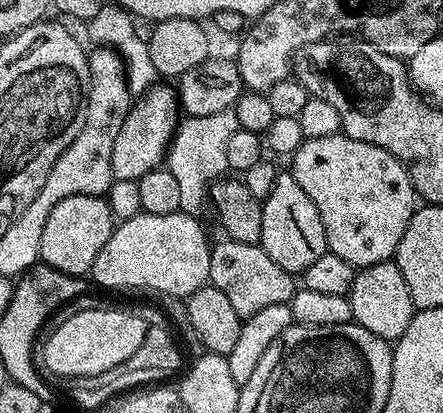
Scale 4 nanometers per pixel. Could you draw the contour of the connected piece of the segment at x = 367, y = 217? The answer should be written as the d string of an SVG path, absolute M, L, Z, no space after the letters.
M337 134L330 138L306 138L302 142L302 146L298 146L298 150L290 157L290 164L292 164L290 165L292 176L298 178L298 186L302 186L302 190L306 190L306 194L310 194L310 202L314 202L314 206L318 206L322 226L326 230L326 242L328 243L329 252L333 252L335 256L346 262L350 262L353 268L357 270L369 268L371 264L382 264L391 261L395 257L398 242L402 242L402 234L406 234L406 226L410 226L410 218L418 207L416 188L412 185L410 174L404 168L401 160L396 160L389 152L378 146L370 146L370 142L358 142L349 136Z

